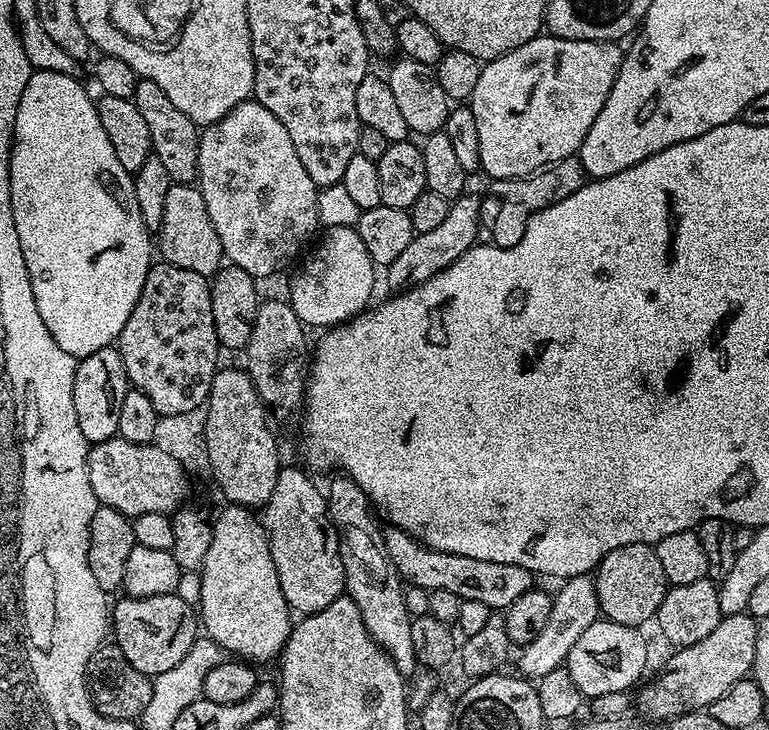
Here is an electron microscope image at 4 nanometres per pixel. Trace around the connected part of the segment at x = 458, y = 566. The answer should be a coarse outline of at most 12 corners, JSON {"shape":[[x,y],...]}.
{"shape":[[385,527],[405,585],[509,608],[534,587],[522,566],[428,548]]}

